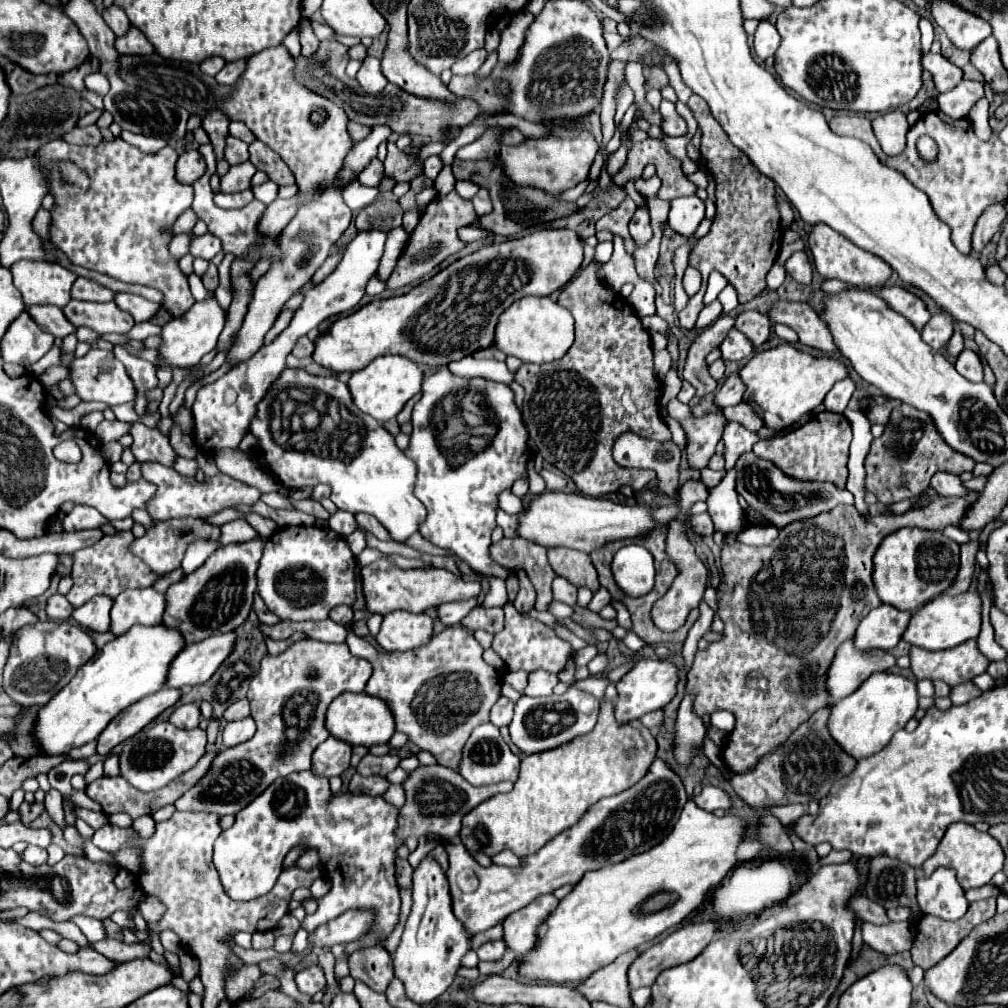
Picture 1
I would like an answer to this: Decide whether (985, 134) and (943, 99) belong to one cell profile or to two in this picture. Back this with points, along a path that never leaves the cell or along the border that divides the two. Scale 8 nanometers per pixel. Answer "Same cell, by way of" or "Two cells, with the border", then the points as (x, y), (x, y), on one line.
Two cells, with the border (968, 117), (970, 114), (970, 110), (974, 106), (974, 104), (984, 97)

